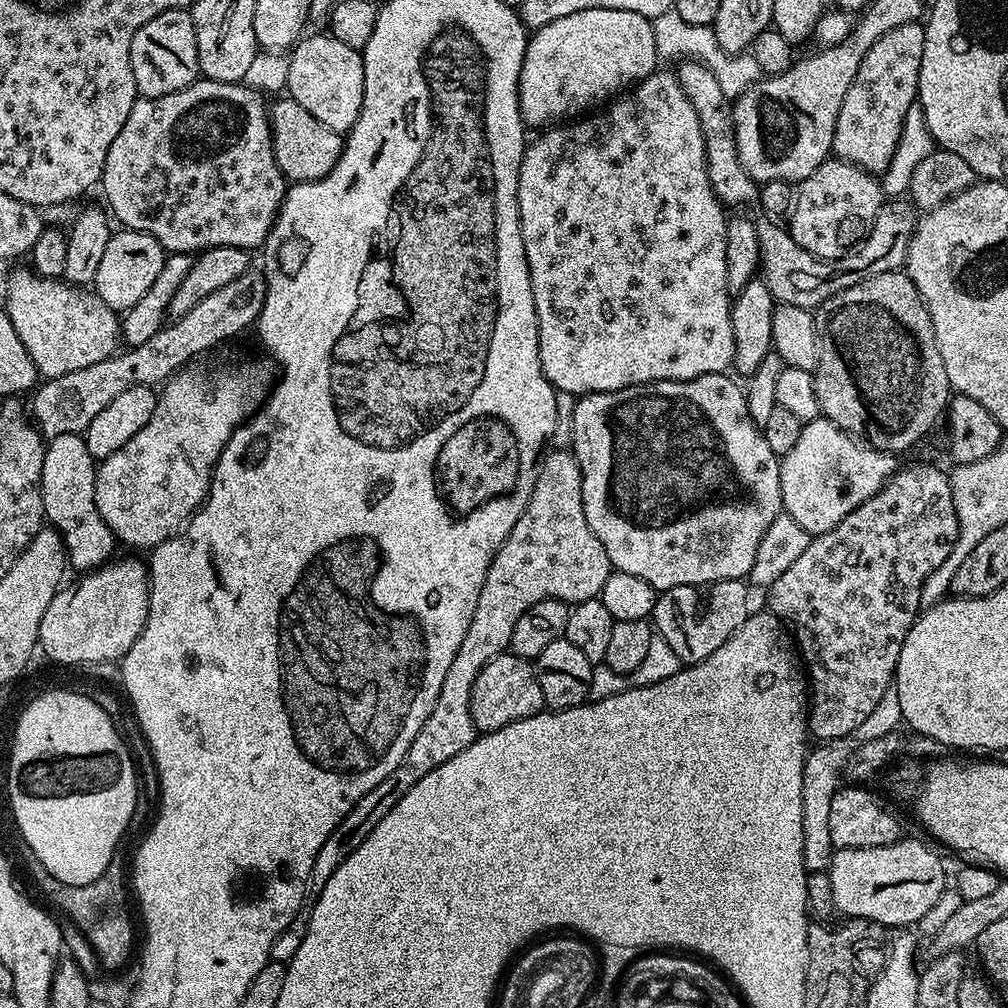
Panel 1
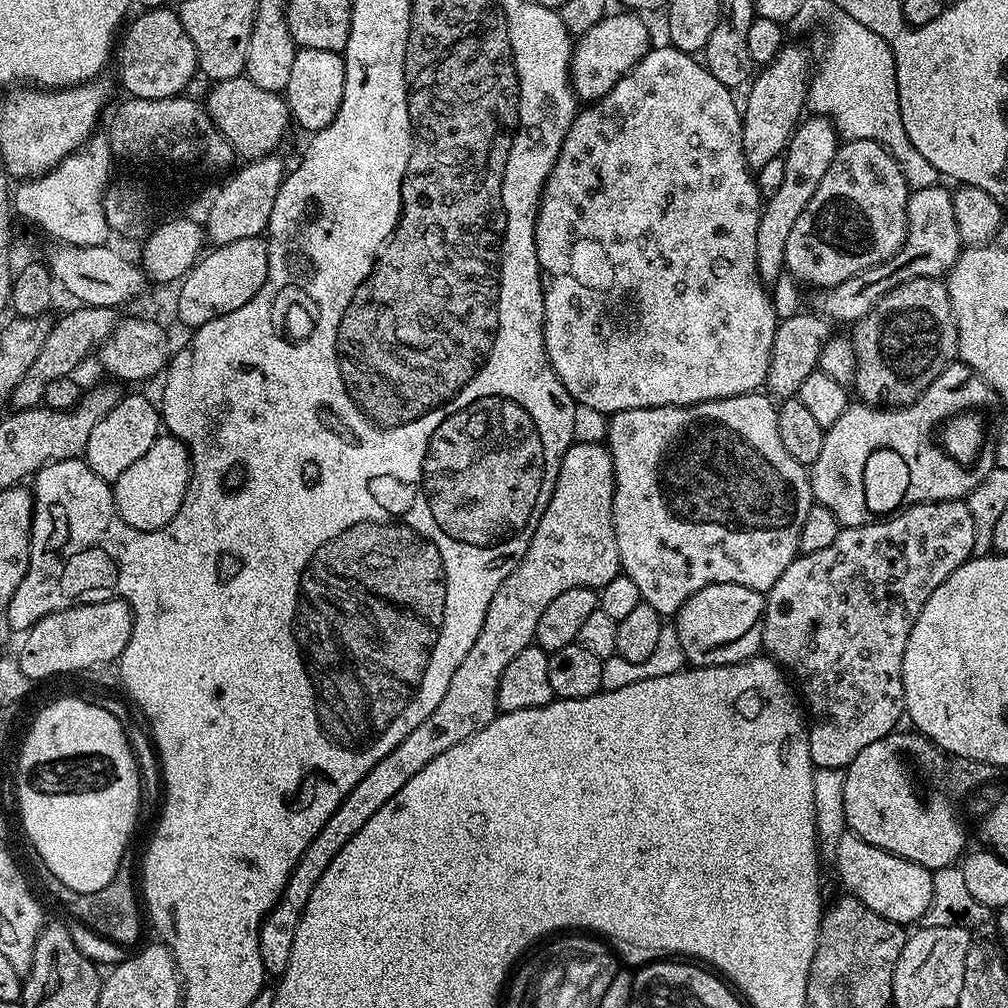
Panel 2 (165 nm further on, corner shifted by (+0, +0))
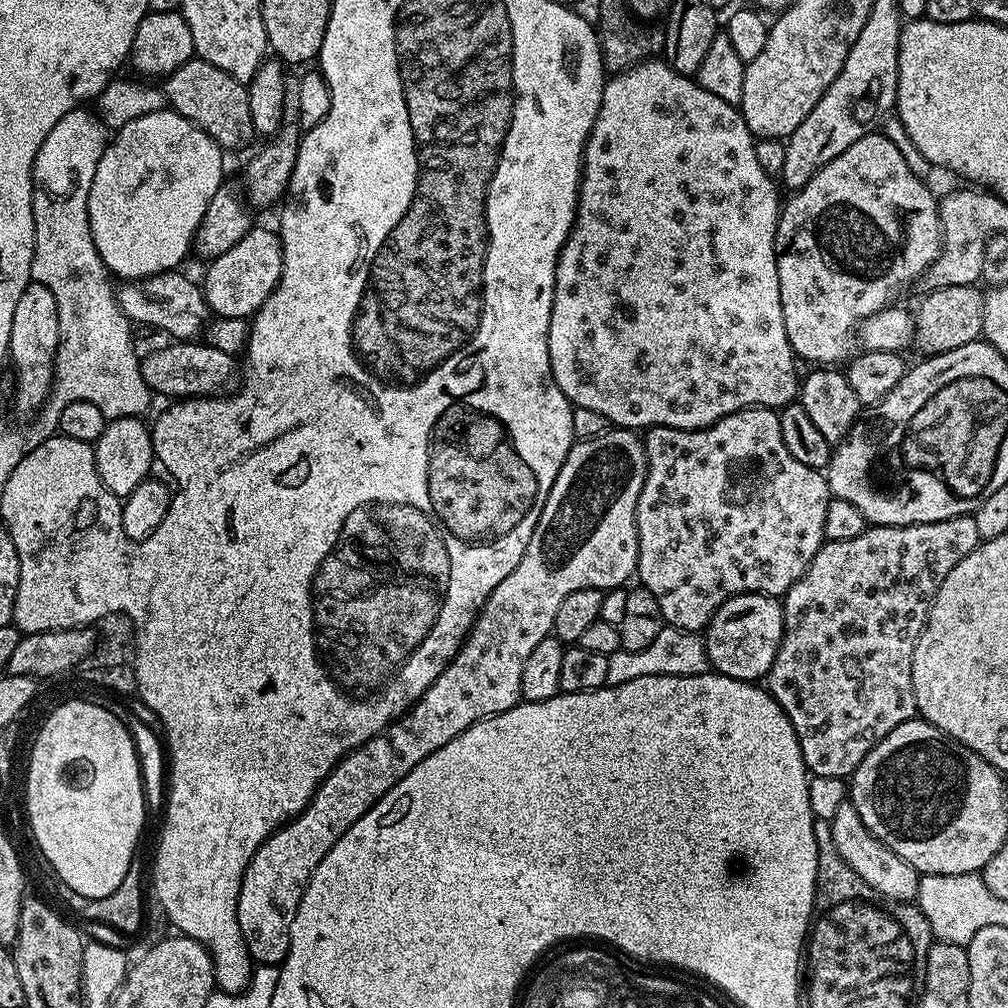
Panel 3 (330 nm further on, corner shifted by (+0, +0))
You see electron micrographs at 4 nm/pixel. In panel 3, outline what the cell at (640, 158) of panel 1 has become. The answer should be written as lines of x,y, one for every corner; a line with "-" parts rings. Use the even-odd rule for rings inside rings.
649,58
643,63
615,73
604,85
604,97
602,106
598,110
598,118
594,122
592,132
588,135
588,141
584,147
584,172
580,175
580,200
576,204
576,221
560,257
556,263
556,289
554,290
554,302
550,314
550,330
548,331
548,349
550,350
550,366
562,394
566,394
568,401
577,408
586,407
609,420
612,426
627,428
629,430
647,430
650,428
709,428
714,422
726,418
735,412
741,412
744,408
771,408
779,410
785,404
793,403
798,396
798,375
796,376
797,357
792,351
790,342
786,338
786,322
782,314
782,294
778,286
778,266
776,265
776,227
780,221
780,209
782,196
776,193
777,181
762,170
758,163
756,153
756,140
752,131
746,126
744,115
740,113
737,105
717,98
710,94
701,84
697,84
690,76
683,76
681,72
673,70
668,63
660,58

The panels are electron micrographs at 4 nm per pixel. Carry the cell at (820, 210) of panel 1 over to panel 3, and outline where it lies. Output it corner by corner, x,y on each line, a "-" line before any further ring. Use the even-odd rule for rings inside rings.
879,131
869,132
868,135
858,138
854,146
849,146
847,150
842,150
834,162
826,162
806,186
795,189
792,196
783,201
780,209
780,221
776,227
776,265
778,266
778,286
782,294
782,314
786,322
786,338
790,342
793,353
801,361
809,360
812,366
840,366
853,355
854,349
854,329
868,316
873,316
883,311
893,303
899,288
904,288
907,284
915,285
920,277
927,272
928,267
940,256
940,243
942,241
942,231
940,225
940,206
937,193
932,193
924,185
925,181
910,170
906,158
902,158
902,150
894,146
894,142
881,134

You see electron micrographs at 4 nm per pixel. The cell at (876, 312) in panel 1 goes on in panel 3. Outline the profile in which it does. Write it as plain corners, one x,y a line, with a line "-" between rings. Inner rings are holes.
967,284
966,286
946,286
935,288
927,293
920,304
920,309
915,309
916,317
916,339
914,341
915,351
924,353
925,357
936,356
940,352
949,352
958,346
966,346
970,342
981,339
984,330
984,298
985,293
979,292
979,287

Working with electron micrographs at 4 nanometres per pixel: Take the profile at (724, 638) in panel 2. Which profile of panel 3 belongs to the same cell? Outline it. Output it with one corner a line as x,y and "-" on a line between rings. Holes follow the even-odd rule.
743,592
731,596
712,616
703,633
709,665
724,676
760,682
772,669
778,646
784,637
784,606
775,596

